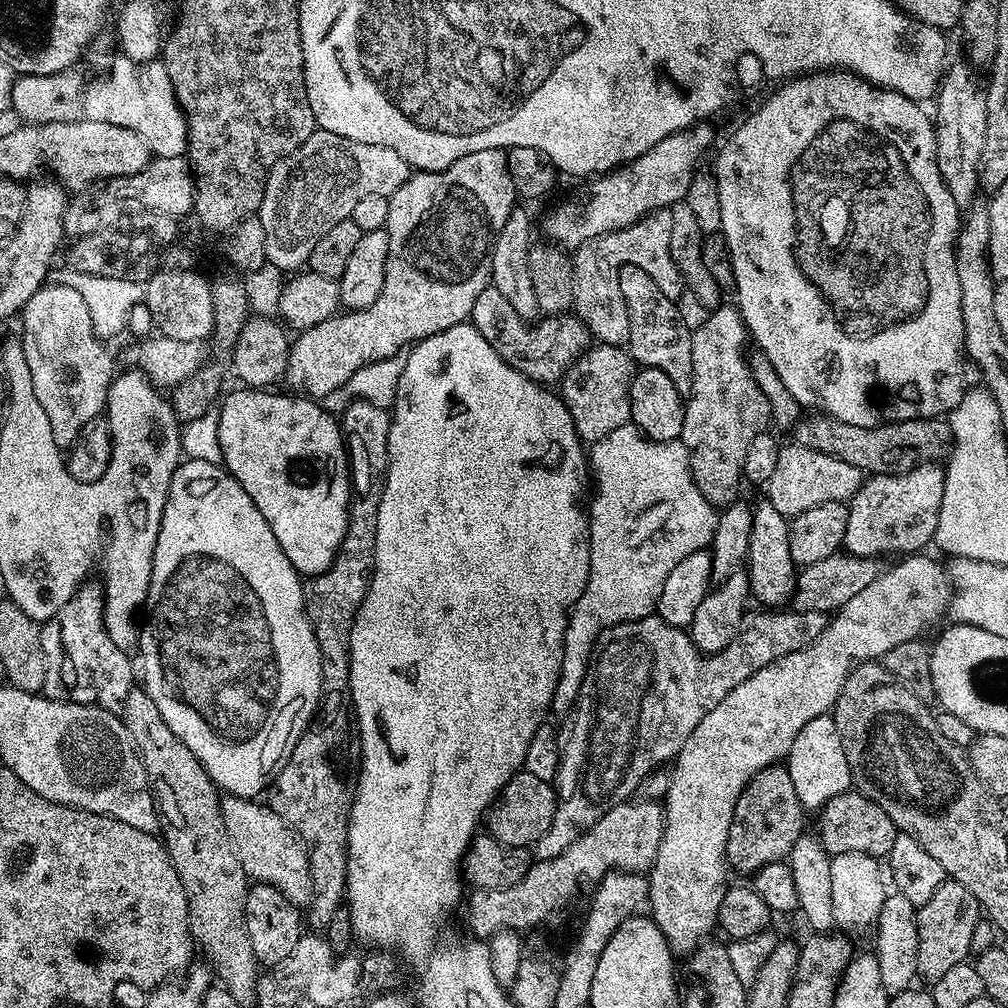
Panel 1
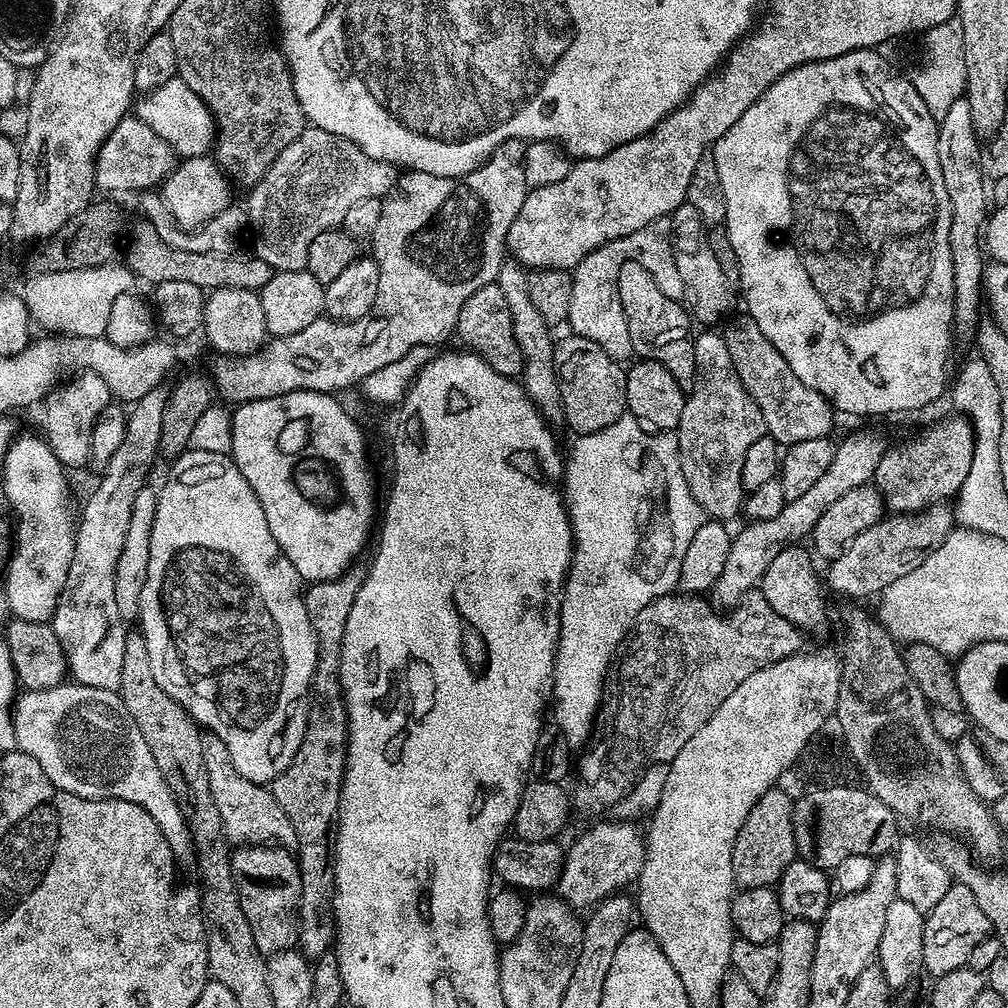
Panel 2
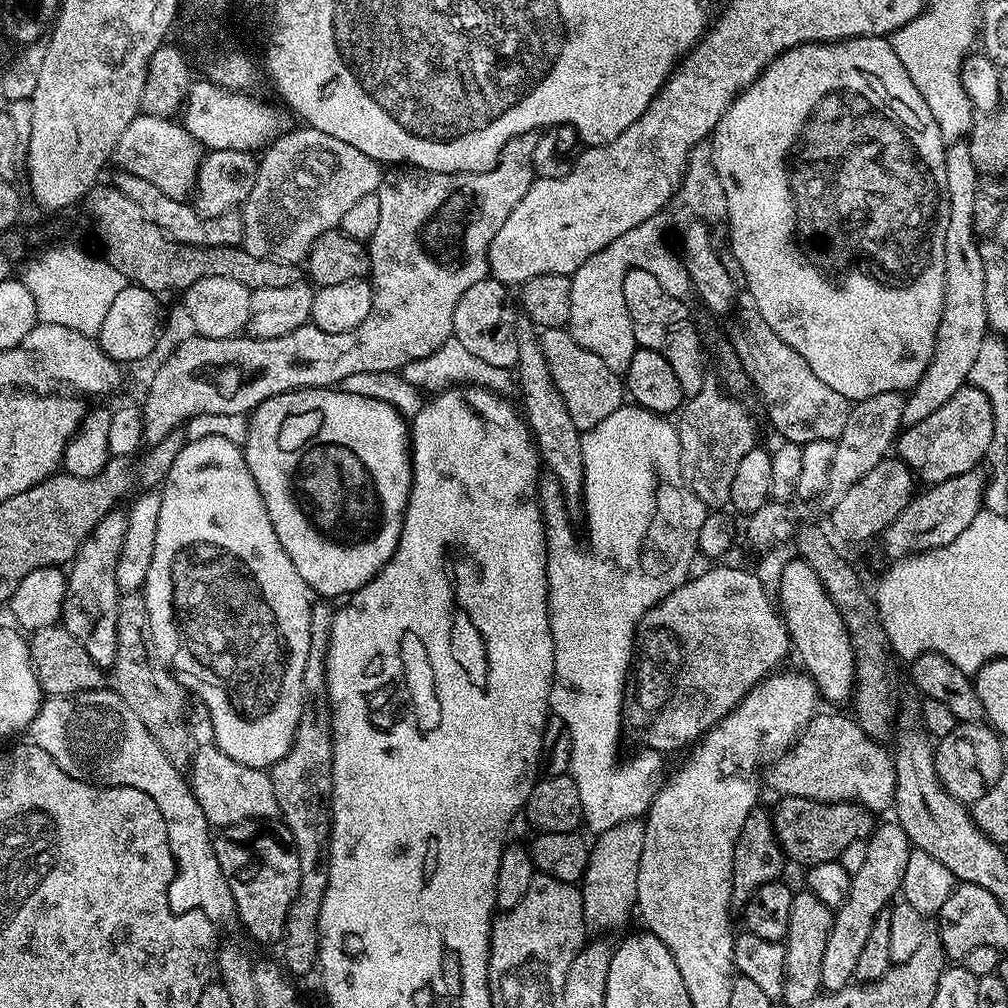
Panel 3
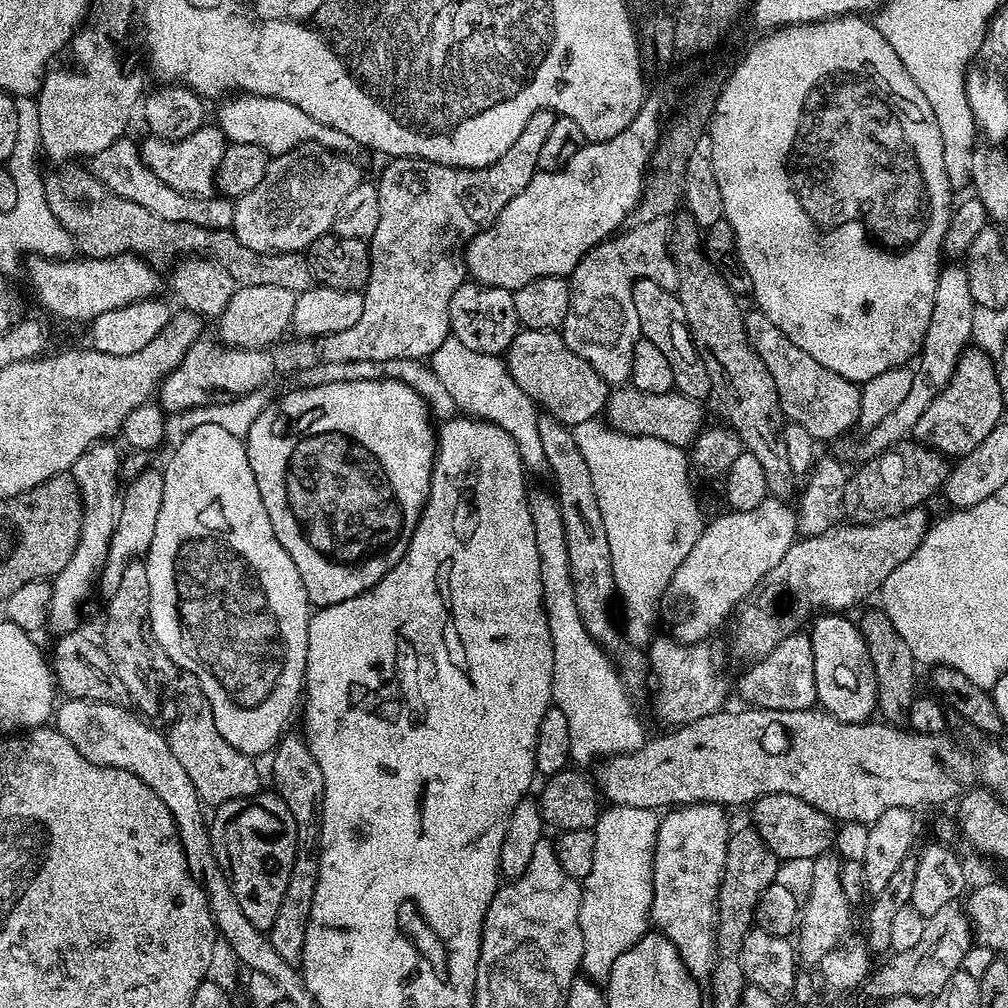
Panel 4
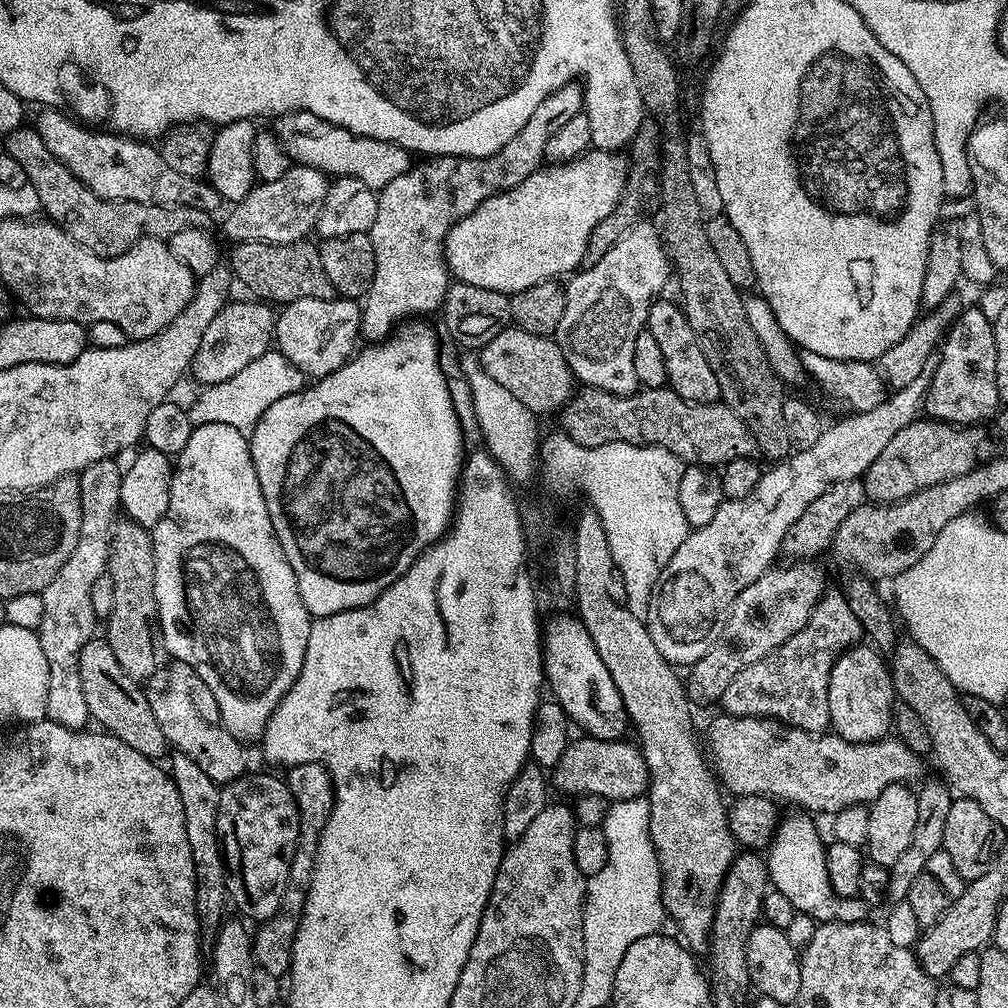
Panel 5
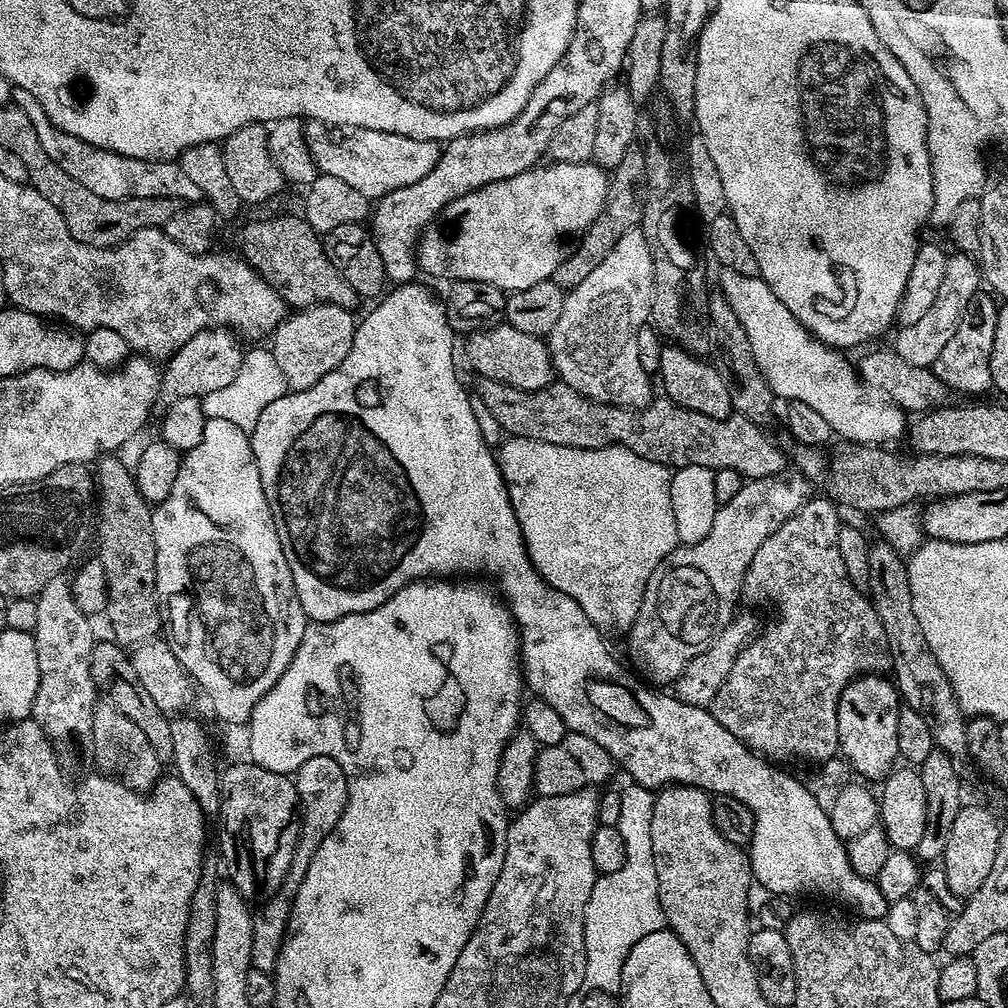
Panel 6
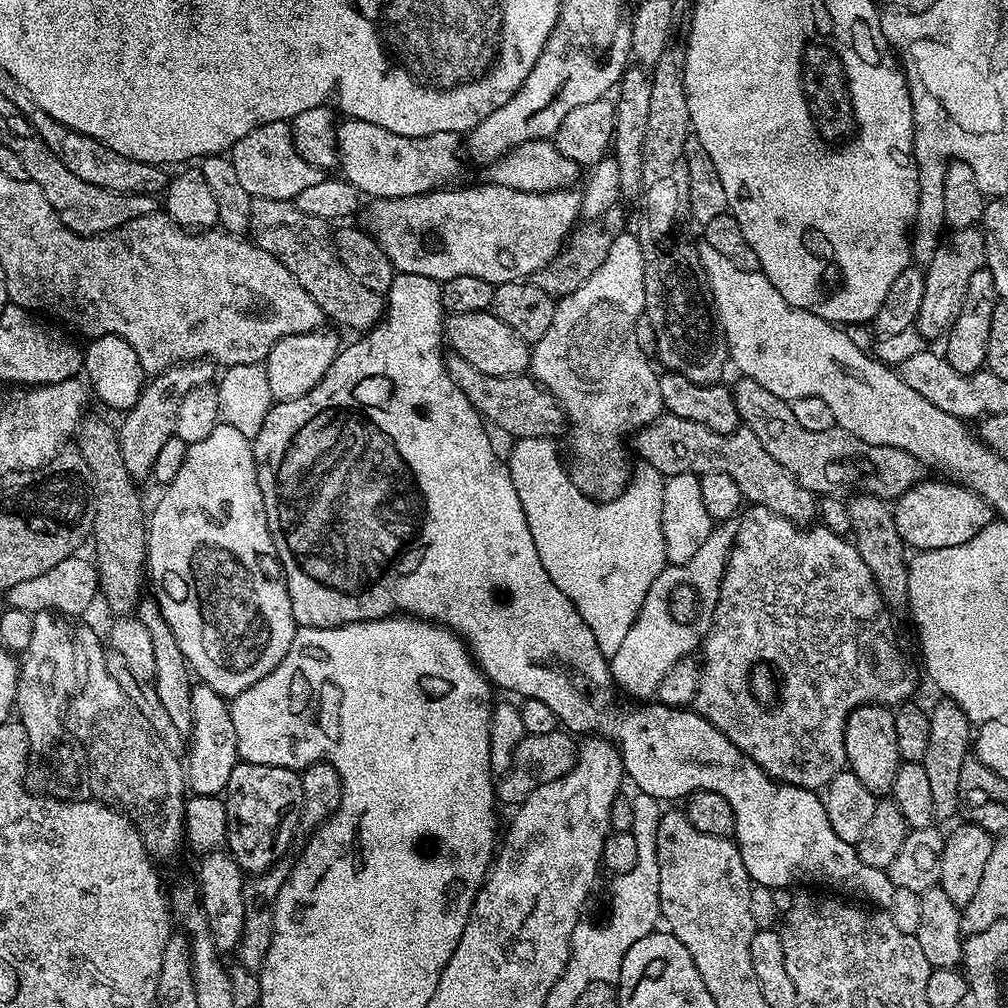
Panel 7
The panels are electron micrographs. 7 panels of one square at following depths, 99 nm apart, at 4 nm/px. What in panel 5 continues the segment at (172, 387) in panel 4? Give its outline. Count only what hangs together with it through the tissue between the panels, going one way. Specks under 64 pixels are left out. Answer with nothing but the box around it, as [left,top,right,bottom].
[360,82,584,342]

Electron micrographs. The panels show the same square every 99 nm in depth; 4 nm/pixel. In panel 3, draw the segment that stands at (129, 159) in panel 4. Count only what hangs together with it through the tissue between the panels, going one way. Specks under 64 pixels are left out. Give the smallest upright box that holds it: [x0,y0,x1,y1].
[114,171,243,248]

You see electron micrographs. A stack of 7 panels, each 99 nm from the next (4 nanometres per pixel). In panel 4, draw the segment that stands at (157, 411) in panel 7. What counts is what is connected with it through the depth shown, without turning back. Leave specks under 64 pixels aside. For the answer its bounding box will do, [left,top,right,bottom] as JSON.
[218,286,297,348]

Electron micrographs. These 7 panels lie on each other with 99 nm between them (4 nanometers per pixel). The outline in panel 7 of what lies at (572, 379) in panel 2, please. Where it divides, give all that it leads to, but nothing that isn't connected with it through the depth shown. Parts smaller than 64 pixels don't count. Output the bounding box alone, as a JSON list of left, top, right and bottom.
[444,310,530,376]

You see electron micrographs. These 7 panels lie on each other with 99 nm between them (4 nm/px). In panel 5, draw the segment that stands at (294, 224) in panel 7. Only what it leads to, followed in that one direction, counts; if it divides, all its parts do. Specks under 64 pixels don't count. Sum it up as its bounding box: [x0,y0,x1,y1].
[231,239,336,306]

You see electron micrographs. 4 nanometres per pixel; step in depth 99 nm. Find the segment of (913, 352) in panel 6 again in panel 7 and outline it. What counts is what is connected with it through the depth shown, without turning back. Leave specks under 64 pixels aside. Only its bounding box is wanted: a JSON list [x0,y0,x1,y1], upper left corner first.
[915,227,985,341]

